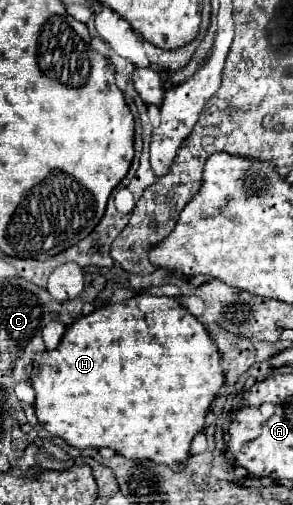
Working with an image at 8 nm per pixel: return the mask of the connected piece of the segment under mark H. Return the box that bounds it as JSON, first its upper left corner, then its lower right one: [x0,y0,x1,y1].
[30,293,224,467]

